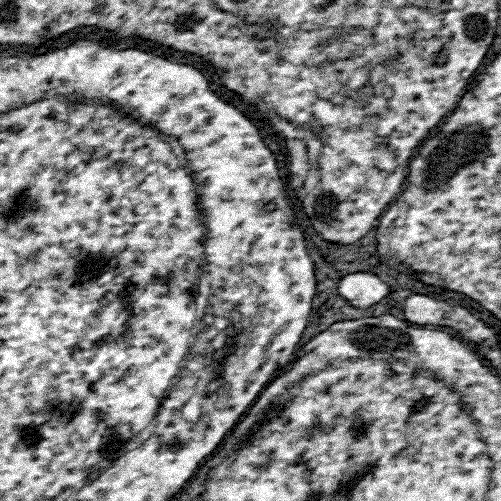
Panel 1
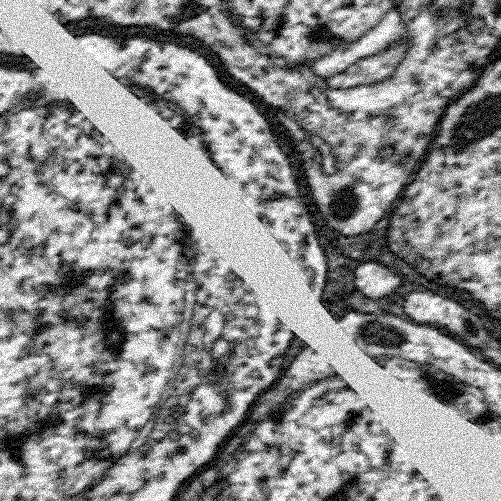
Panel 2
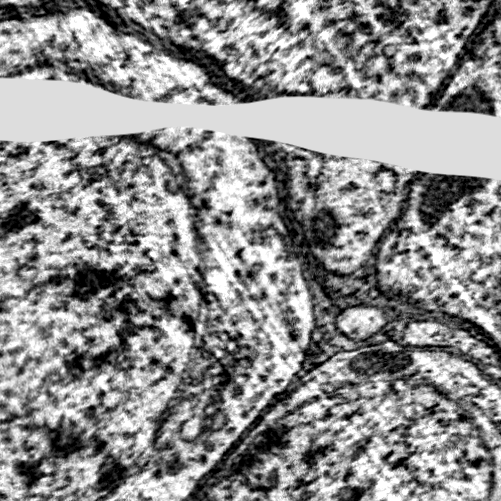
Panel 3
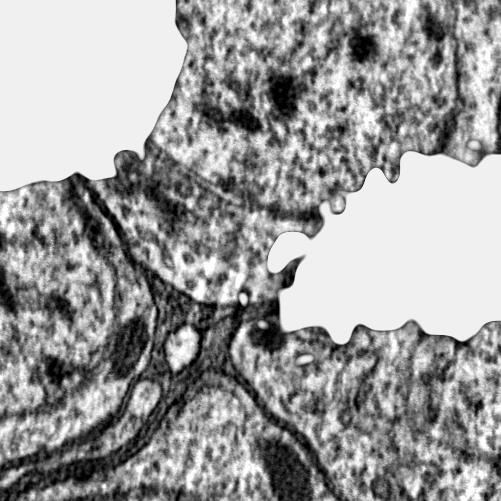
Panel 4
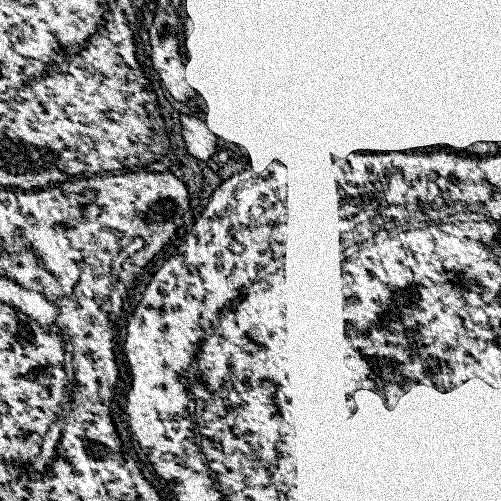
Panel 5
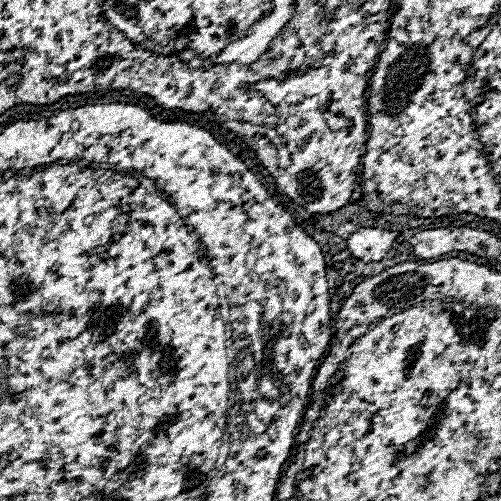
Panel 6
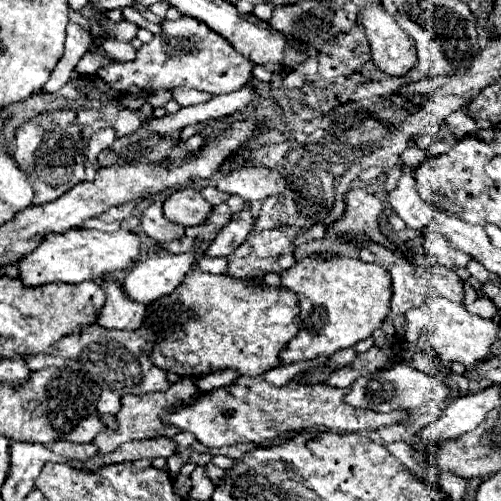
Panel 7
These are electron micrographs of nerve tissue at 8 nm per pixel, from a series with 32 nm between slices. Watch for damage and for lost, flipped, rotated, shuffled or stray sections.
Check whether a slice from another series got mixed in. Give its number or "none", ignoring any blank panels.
7

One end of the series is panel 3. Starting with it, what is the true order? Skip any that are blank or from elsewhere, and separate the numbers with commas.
3, 1, 4, 6, 5, 2

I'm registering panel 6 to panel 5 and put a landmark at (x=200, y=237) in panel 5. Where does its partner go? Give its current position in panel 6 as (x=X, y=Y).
(x=274, y=220)

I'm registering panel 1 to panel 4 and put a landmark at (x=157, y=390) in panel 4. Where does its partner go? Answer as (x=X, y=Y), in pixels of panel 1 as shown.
(x=411, y=300)

